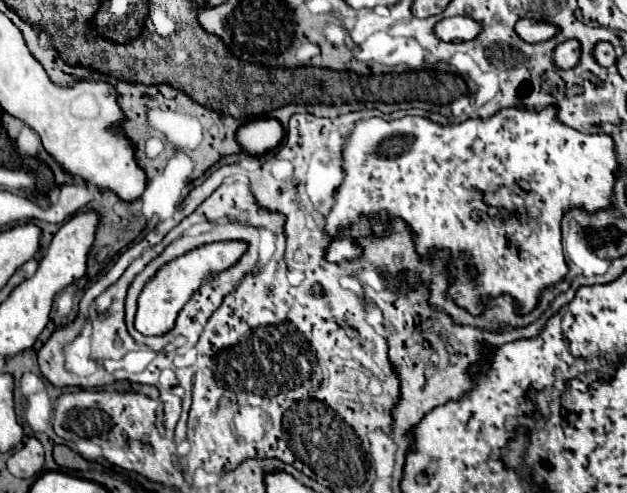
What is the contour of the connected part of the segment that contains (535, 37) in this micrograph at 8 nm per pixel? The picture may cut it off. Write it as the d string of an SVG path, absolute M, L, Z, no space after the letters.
M519 20L515 24L515 32L525 40L525 42L545 42L551 40L557 34L557 26L549 22L537 22L537 20Z

